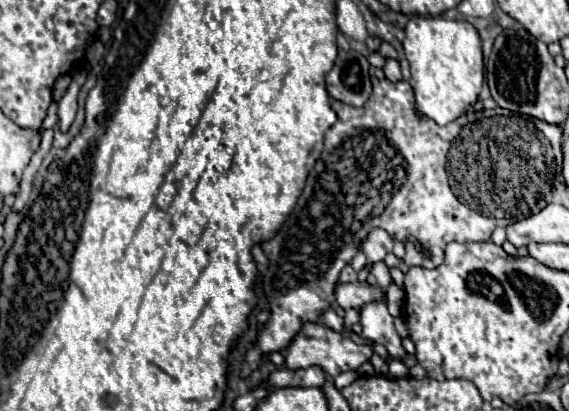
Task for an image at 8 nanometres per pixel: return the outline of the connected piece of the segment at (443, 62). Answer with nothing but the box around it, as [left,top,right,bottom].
[403,16,483,126]

